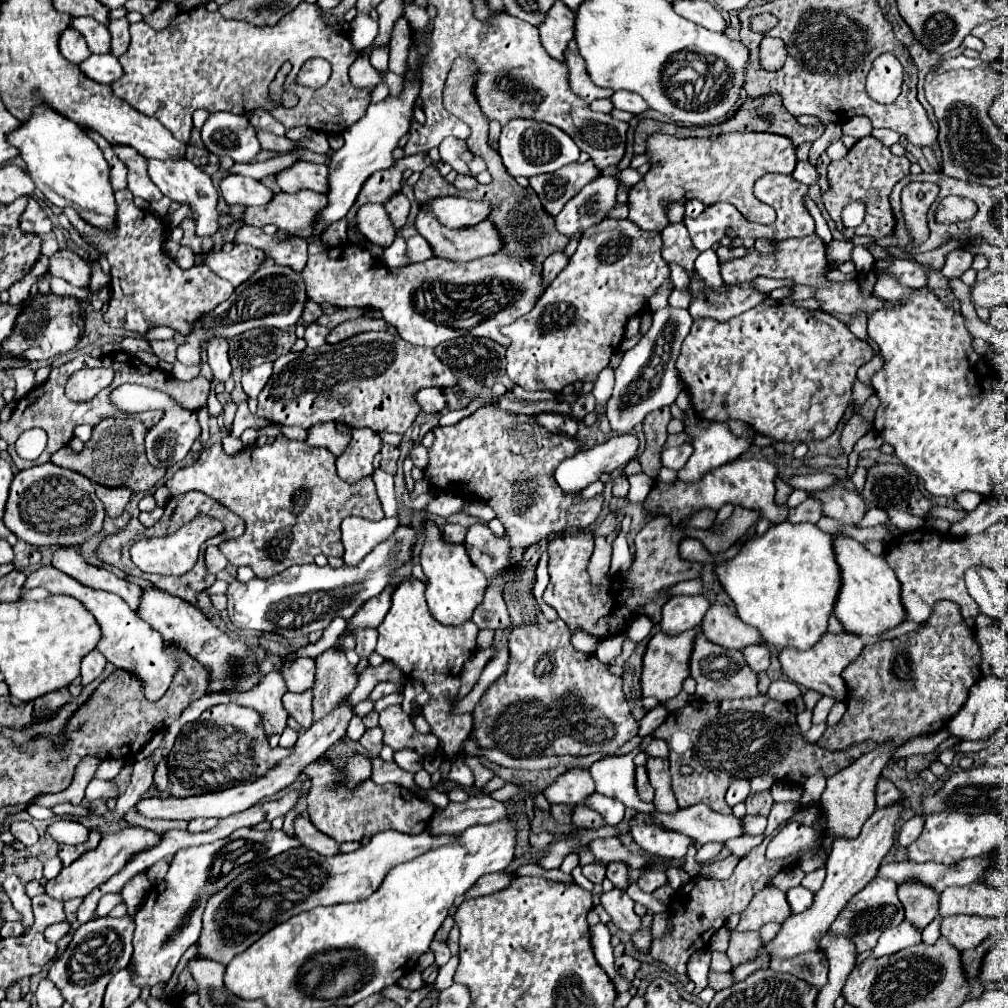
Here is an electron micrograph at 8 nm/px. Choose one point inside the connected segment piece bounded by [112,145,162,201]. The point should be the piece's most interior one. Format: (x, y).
(139, 184)

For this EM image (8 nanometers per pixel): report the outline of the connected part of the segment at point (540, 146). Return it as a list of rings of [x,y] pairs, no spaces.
[[[512,119],[508,125],[502,127],[500,135],[500,157],[512,177],[532,177],[540,173],[554,173],[564,165],[576,163],[580,157],[578,145],[558,127],[548,123],[528,121],[528,119]]]

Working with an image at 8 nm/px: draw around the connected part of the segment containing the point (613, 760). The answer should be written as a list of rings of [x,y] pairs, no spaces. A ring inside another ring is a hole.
[[[640,745],[628,755],[610,756],[589,767],[596,792],[620,800],[626,807],[634,807],[640,813],[652,811],[654,803],[644,803],[635,793],[635,773],[632,757],[640,753]]]

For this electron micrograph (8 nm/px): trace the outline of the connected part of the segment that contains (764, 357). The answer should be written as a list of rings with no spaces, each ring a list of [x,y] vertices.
[[[772,303],[752,307],[750,311],[726,323],[712,319],[694,321],[688,337],[682,343],[678,373],[692,395],[694,411],[702,419],[740,419],[746,421],[754,431],[776,441],[806,443],[832,435],[840,417],[844,415],[848,401],[852,399],[856,369],[870,361],[872,355],[872,347],[856,339],[848,325],[834,315],[792,307],[790,303]]]

